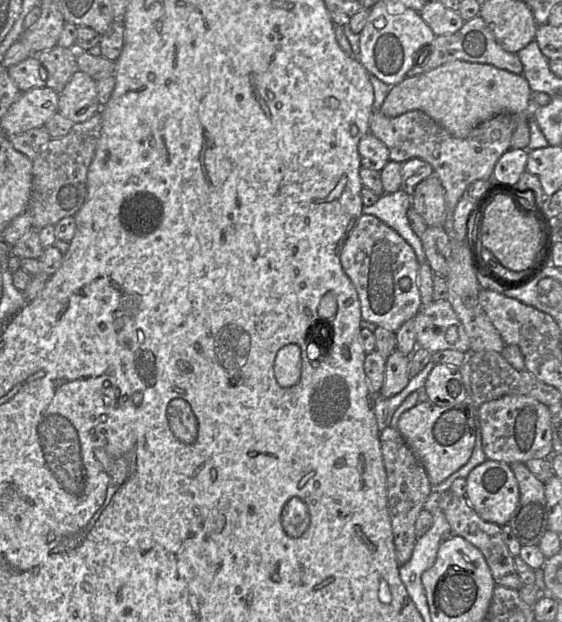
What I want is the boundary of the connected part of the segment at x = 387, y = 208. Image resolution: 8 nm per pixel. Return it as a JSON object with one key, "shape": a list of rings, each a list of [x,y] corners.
{"shape":[[[405,191],[384,193],[372,206],[364,206],[363,214],[374,215],[387,226],[395,230],[414,250],[421,264],[426,261],[425,251],[420,238],[412,230],[407,212],[412,206],[412,196]]]}

